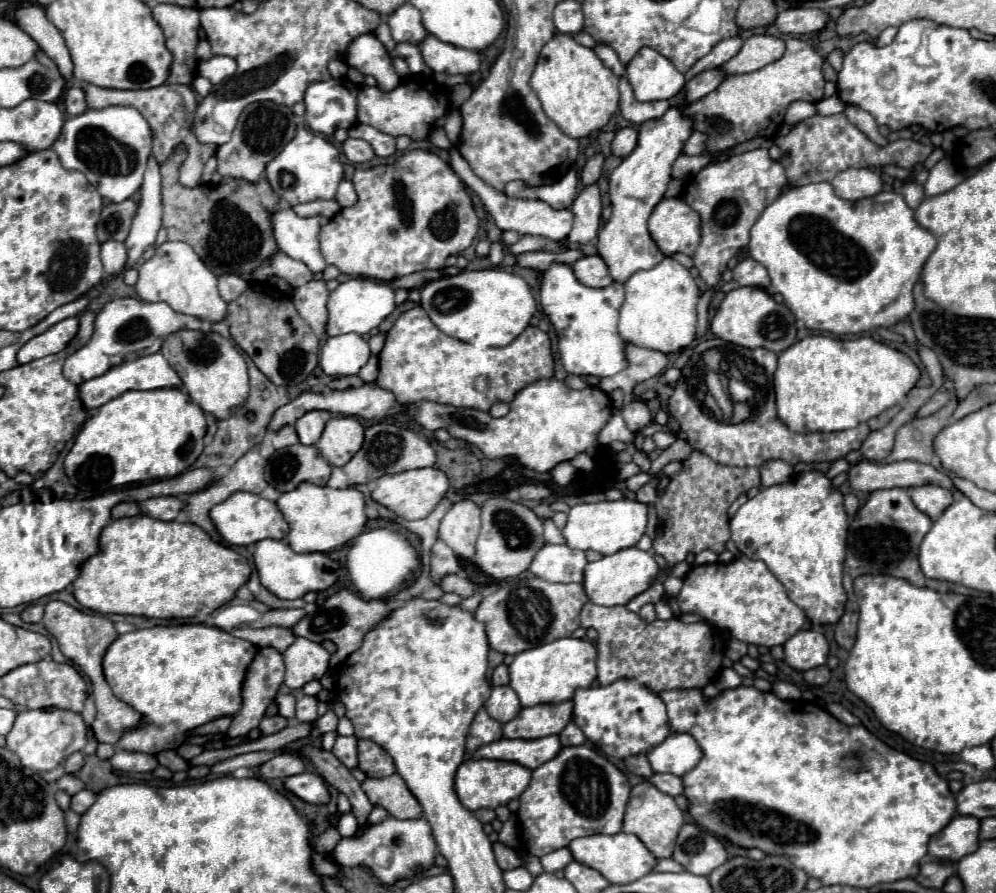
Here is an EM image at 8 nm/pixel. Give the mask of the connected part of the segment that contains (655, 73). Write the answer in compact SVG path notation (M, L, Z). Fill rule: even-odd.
M640 48L626 66L626 78L640 102L670 100L686 84L684 74L680 74L668 58L652 48Z

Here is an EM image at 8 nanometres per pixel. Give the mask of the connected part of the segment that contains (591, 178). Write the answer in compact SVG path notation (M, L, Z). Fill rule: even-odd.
M600 152L594 154L594 156L586 162L586 166L584 166L582 172L580 172L580 180L582 180L584 186L594 184L594 182L600 178L600 174L602 174L602 162L604 162L604 156L602 156Z

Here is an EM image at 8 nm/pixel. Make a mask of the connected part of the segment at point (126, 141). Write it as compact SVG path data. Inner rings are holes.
M108 106L102 110L88 108L80 116L68 116L54 152L68 170L82 172L88 182L110 202L124 202L140 186L146 162L152 154L152 130L144 116L130 106Z

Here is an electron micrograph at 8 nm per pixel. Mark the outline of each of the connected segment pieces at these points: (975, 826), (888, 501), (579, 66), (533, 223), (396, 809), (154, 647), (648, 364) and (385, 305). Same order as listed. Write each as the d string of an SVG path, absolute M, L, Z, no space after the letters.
M956 816L952 822L930 840L930 856L958 862L962 856L978 848L980 820L974 816Z
M892 488L892 490L876 490L872 492L870 500L856 512L850 530L848 530L848 552L844 564L844 590L848 594L846 612L836 624L836 642L850 650L856 642L856 624L858 624L858 604L854 598L854 578L862 574L888 574L902 580L908 580L914 586L926 586L938 592L948 592L948 582L944 580L928 580L920 572L918 564L918 548L920 540L926 536L928 528L932 528L932 520L920 512L908 496L906 488Z
M554 34L554 38L542 48L530 86L538 94L546 116L572 138L584 138L606 126L616 112L620 98L618 78L612 70L604 66L592 48L578 44L568 34Z
M456 148L450 150L450 166L452 170L460 176L460 180L470 186L478 196L480 200L484 202L486 210L490 212L490 216L494 218L496 226L500 230L516 230L518 234L532 234L532 236L544 236L544 238L550 238L550 240L566 240L570 230L572 230L572 212L566 208L566 210L554 210L552 206L548 206L546 202L542 200L522 200L522 198L510 198L502 192L496 192L492 186L484 184L484 180L480 180L470 168L468 168L468 162L460 156L460 152Z
M398 774L388 778L366 778L362 782L362 790L366 792L368 800L376 806L388 810L394 818L420 818L422 808L418 800L412 796L408 786Z
M206 624L152 626L120 634L104 656L104 676L112 692L142 714L136 728L118 742L122 750L158 754L178 748L186 734L242 708L242 684L256 646Z
M630 346L626 350L626 358L628 358L628 366L626 370L618 372L616 376L610 378L602 378L598 388L606 394L610 394L612 390L620 388L624 392L626 398L632 396L632 388L652 376L658 376L666 366L668 366L668 356L664 352L656 352L656 350L648 350L648 348L638 348L638 346Z
M350 278L348 282L342 282L334 292L330 292L328 298L328 326L326 334L328 336L338 336L338 334L366 334L372 328L380 326L380 322L394 310L394 290L386 282L370 280L370 278Z

